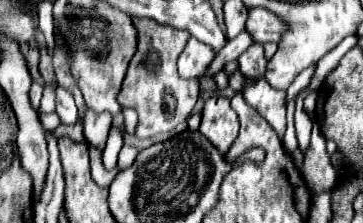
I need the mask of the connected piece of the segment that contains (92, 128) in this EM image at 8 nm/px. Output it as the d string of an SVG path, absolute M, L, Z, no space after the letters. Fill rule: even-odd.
M86 111L86 119L84 119L84 137L86 141L104 151L106 147L106 139L108 139L108 131L112 125L112 115L110 113L94 113L94 111Z

